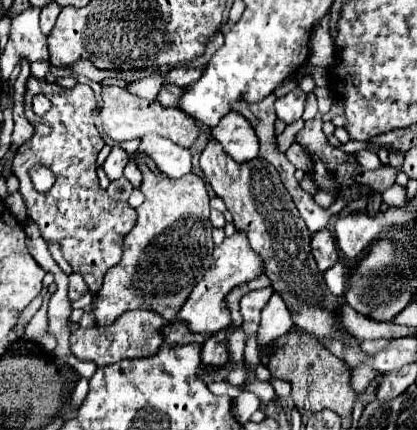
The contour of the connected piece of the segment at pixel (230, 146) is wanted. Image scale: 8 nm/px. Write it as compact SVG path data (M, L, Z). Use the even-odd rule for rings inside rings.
M235 111L225 115L219 125L211 129L211 137L221 143L223 151L237 163L247 163L259 155L259 139L255 129Z

